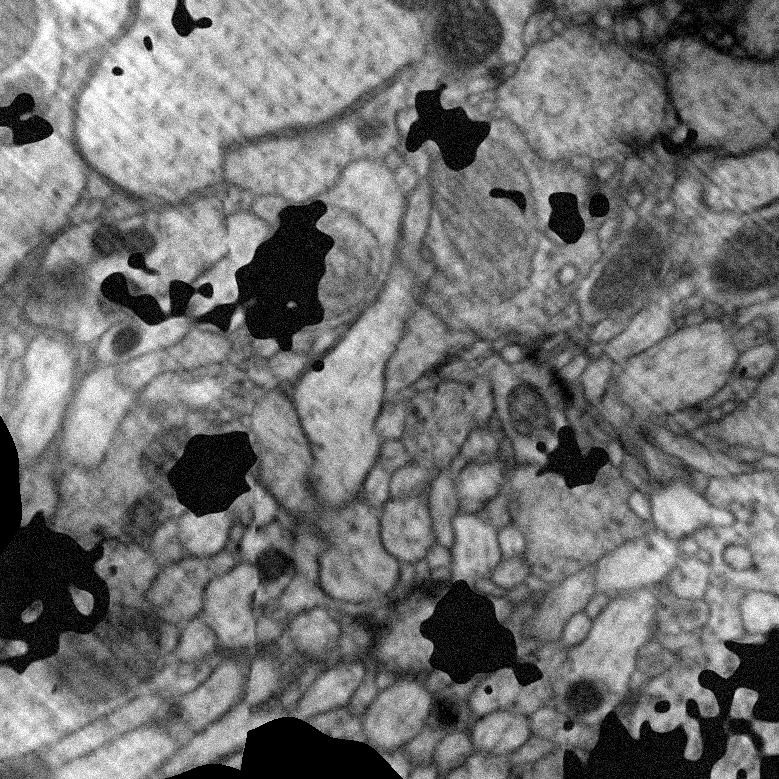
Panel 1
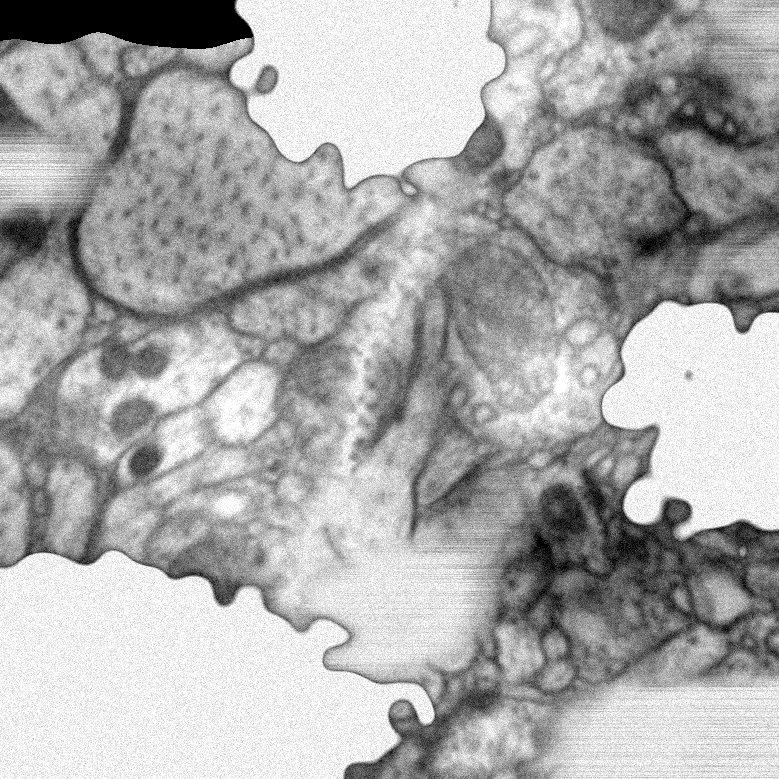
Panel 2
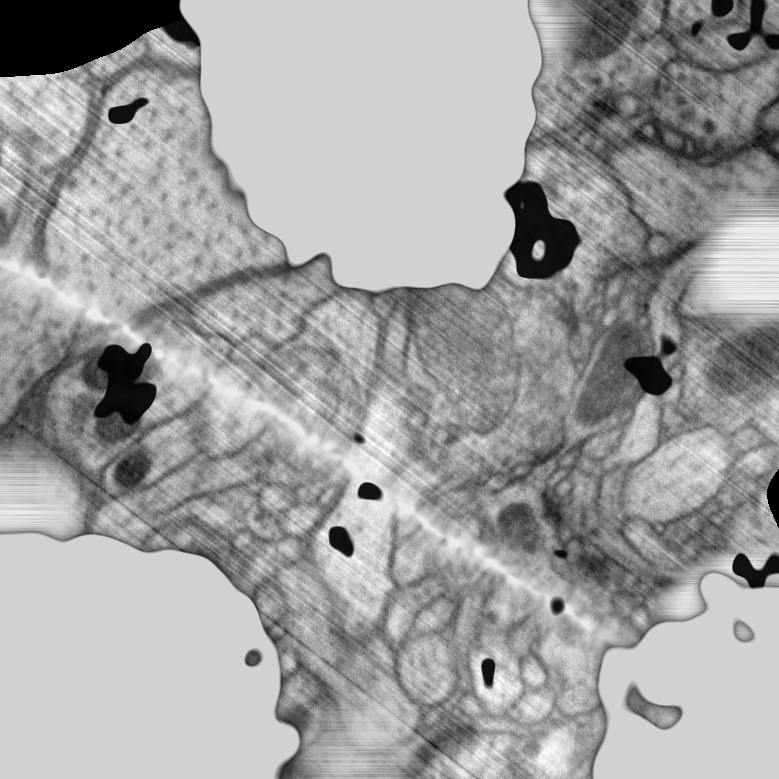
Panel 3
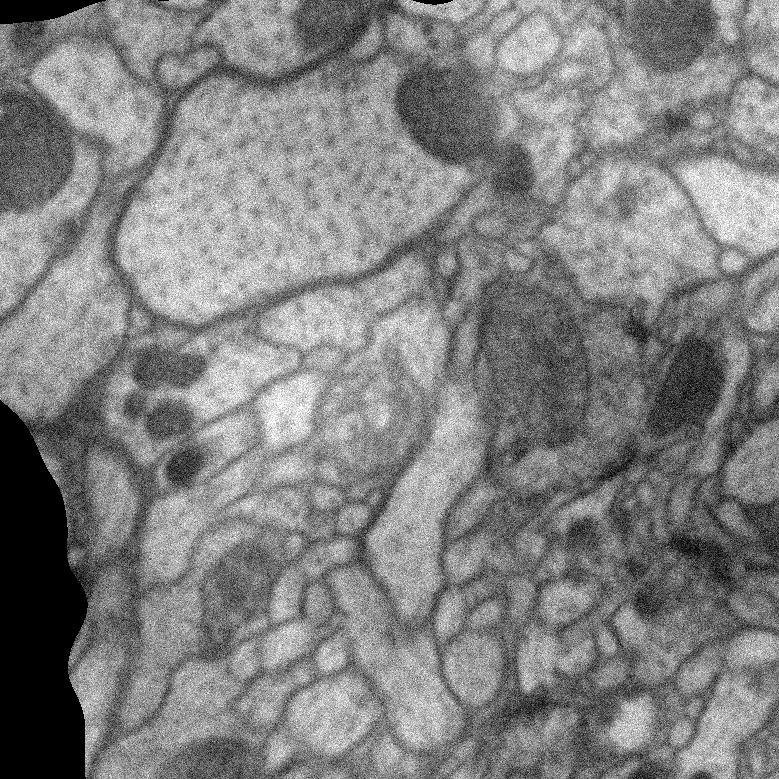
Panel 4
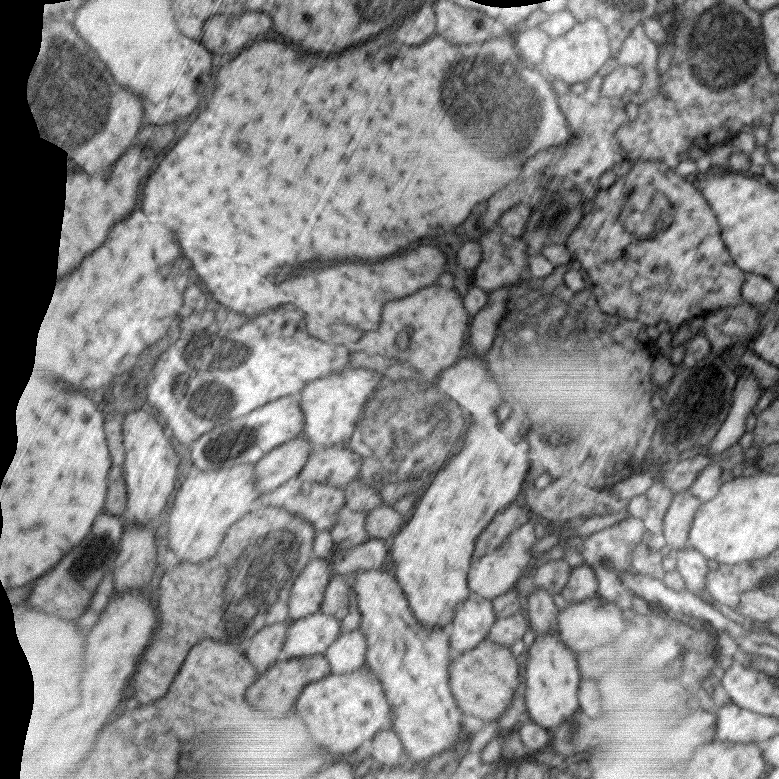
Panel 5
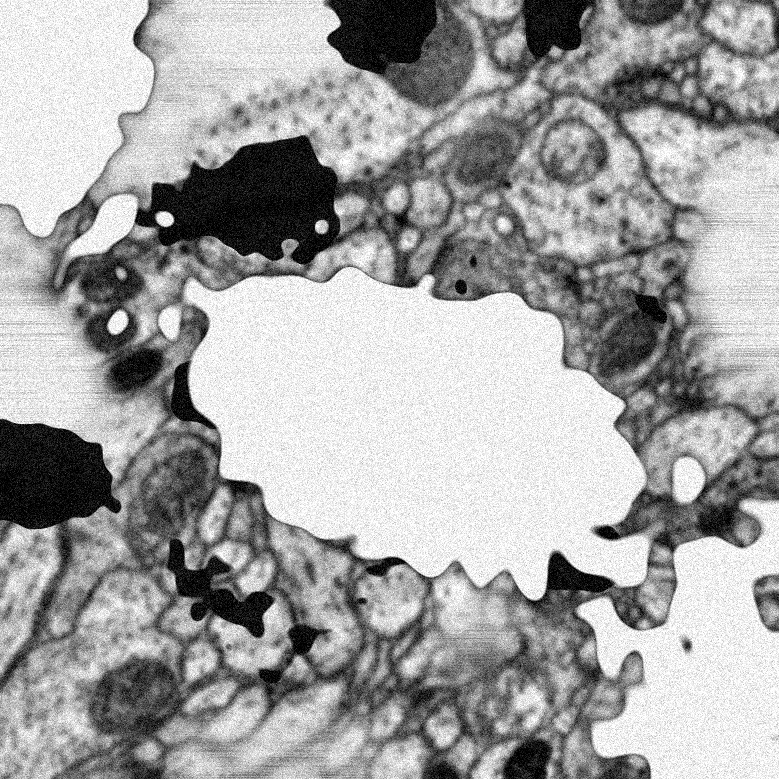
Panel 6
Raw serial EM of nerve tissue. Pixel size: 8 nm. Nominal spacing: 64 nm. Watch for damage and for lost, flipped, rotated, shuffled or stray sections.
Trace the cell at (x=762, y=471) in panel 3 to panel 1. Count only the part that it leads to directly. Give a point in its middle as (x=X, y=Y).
(x=756, y=363)

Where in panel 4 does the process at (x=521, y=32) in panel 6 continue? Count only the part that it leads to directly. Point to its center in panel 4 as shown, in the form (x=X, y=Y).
(x=533, y=164)

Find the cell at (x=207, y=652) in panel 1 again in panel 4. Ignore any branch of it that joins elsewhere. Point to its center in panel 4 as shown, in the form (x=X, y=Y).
(x=282, y=746)

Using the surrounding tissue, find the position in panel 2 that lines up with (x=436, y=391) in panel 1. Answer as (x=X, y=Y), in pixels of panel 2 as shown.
(x=467, y=502)

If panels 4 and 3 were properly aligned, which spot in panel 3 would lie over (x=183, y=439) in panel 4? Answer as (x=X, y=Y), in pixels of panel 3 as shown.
(x=134, y=440)

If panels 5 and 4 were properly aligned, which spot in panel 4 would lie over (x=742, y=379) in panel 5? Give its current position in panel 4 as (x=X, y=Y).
(x=732, y=351)

